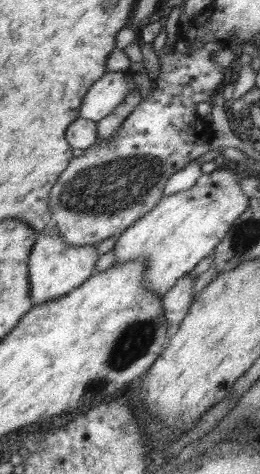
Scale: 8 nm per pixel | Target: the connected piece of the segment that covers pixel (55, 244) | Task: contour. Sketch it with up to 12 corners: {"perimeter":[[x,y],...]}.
{"perimeter":[[54,223],[28,252],[33,306],[95,272],[96,246],[66,246]]}

